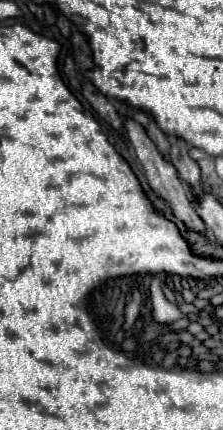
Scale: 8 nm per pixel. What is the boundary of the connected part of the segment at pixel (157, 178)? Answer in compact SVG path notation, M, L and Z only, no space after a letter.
M125 121L125 131L127 131L127 137L129 137L129 143L133 145L133 149L135 149L137 157L139 157L139 161L141 161L143 169L145 169L147 181L149 181L149 185L153 187L155 195L157 195L157 197L161 197L161 199L171 207L173 215L175 215L179 221L183 221L183 225L185 225L189 231L205 233L205 229L207 229L207 227L205 227L205 223L201 221L201 217L195 213L195 209L191 207L191 203L189 203L189 199L187 199L185 185L183 185L183 181L179 179L177 169L175 169L169 161L165 161L165 159L163 159L163 155L157 151L155 143L147 137L145 129L143 129L139 123L135 123L135 121Z

